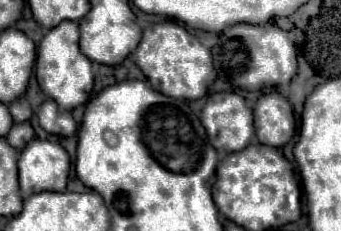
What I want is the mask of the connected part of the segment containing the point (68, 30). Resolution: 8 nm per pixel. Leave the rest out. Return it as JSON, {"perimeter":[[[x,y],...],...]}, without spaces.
{"perimeter":[[[63,21],[53,27],[39,43],[37,49],[37,81],[45,95],[57,101],[59,109],[71,111],[79,105],[85,105],[93,91],[93,73],[91,61],[79,49],[79,25],[75,21]]]}

